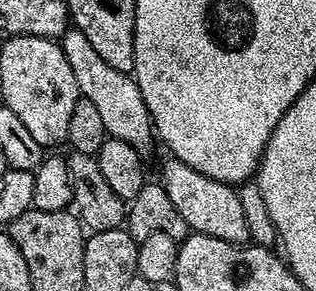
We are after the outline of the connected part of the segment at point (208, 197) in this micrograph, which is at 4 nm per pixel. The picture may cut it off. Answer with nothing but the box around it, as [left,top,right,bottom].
[158,157,248,244]

